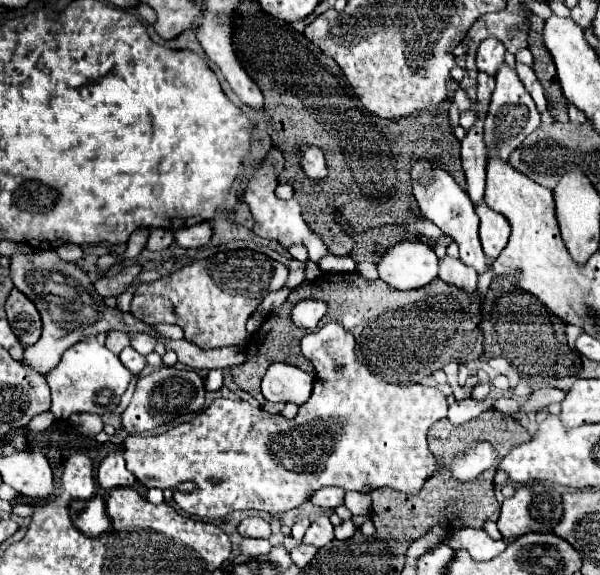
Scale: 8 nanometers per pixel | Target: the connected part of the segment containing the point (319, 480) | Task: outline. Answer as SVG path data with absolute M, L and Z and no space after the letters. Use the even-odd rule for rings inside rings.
M325 323L321 329L305 335L301 339L301 351L303 355L315 365L315 385L313 385L313 393L309 397L309 401L305 405L301 405L297 417L293 419L285 419L283 415L271 415L267 413L265 409L261 407L251 407L249 403L245 401L233 401L233 399L215 399L207 409L203 409L201 413L197 413L189 423L183 423L179 427L173 427L169 429L167 433L161 433L161 435L129 435L125 439L125 463L127 463L127 469L137 477L137 481L141 481L145 487L159 487L159 489L171 489L173 491L173 501L189 515L197 515L197 517L207 517L207 519L215 519L215 517L223 517L227 515L229 511L235 511L235 509L257 509L257 511L267 511L271 515L281 515L281 513L287 513L295 507L299 507L303 501L309 501L311 495L321 489L321 487L327 487L327 485L335 485L335 487L341 487L345 491L361 491L361 493L369 493L369 491L375 491L379 487L391 487L391 489L397 489L397 491L403 491L403 493L417 493L423 483L439 469L433 453L429 451L427 447L427 431L429 427L443 419L447 415L447 397L435 389L435 387L425 387L425 385L419 385L419 383L413 383L413 385L397 385L397 383L389 383L389 381L383 381L381 377L373 375L363 363L357 361L357 355L355 355L355 339L349 331L345 331L339 323ZM181 481L193 481L197 483L197 491L191 493L191 495L183 495L177 485Z

